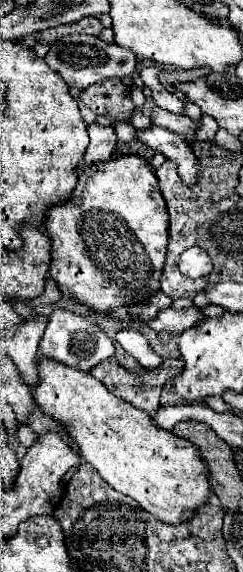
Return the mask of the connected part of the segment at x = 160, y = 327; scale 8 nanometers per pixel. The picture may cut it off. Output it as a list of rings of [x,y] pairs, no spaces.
[[[197,306],[191,308],[183,308],[183,310],[163,310],[157,314],[155,320],[149,322],[151,328],[155,328],[157,332],[171,332],[171,334],[181,334],[185,332],[185,328],[193,328],[197,324],[201,324],[201,320],[205,318],[203,310]]]

